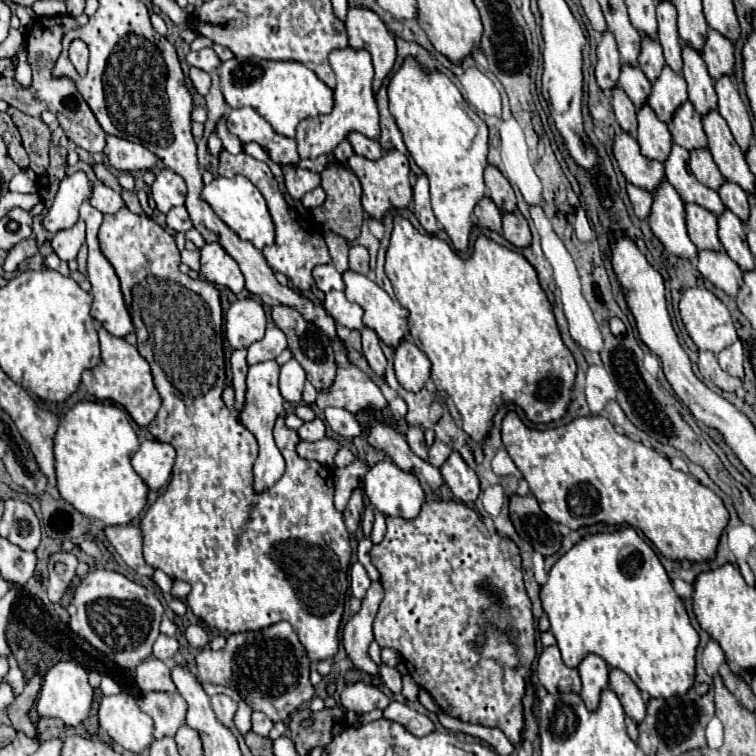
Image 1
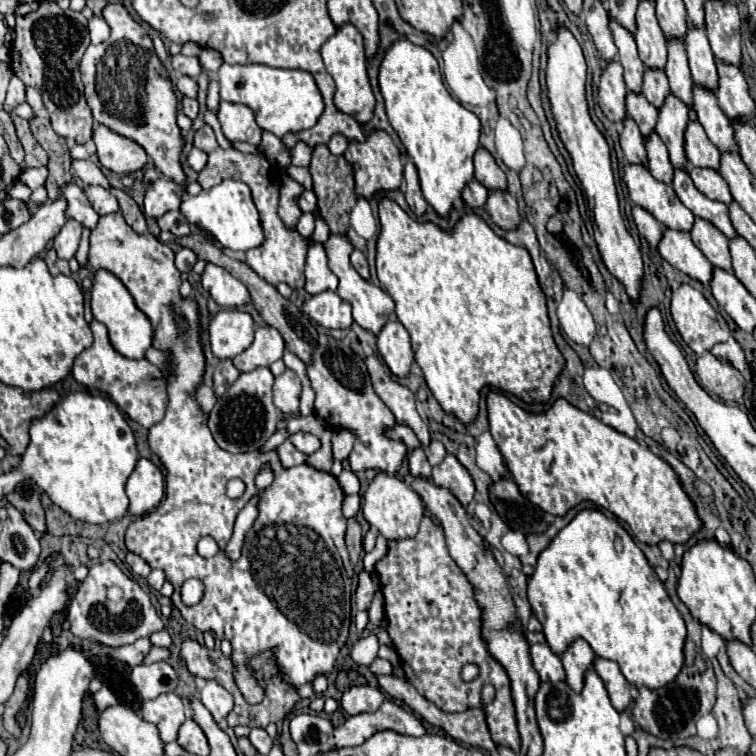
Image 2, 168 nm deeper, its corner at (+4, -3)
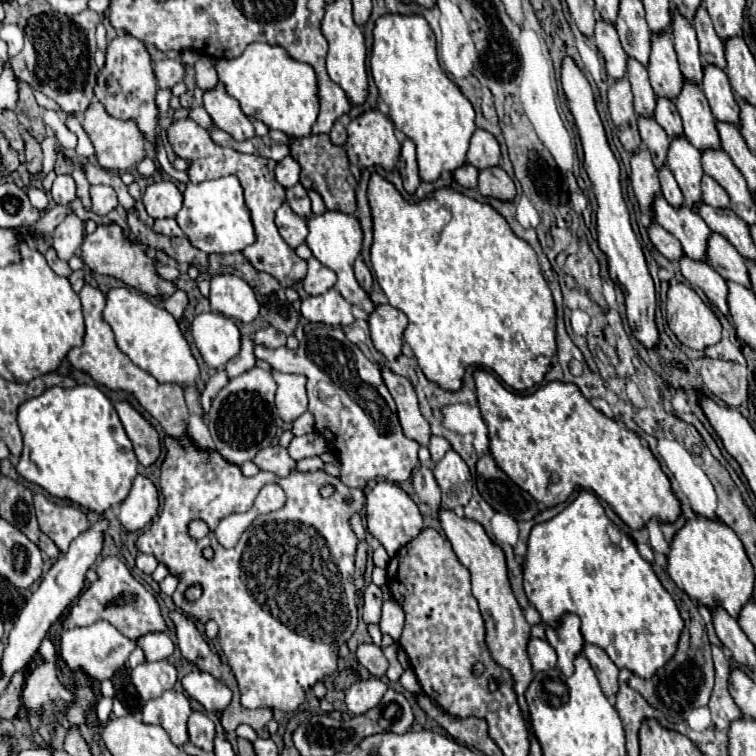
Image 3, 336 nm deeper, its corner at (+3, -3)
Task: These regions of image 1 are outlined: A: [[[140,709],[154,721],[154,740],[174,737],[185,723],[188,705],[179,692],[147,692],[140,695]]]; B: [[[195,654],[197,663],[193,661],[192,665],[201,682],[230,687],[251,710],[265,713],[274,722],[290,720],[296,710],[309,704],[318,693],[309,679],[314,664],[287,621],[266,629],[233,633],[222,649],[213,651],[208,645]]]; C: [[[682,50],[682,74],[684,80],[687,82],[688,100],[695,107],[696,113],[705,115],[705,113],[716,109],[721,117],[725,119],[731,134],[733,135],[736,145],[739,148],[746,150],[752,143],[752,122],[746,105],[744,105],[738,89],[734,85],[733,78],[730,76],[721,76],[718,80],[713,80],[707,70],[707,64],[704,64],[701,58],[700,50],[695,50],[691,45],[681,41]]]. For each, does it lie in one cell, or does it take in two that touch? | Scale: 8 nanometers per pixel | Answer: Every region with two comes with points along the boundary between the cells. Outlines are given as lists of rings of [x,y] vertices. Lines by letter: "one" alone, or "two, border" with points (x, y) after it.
A: one
B: one
C: two, border (714, 80), (713, 87), (717, 98), (716, 108)

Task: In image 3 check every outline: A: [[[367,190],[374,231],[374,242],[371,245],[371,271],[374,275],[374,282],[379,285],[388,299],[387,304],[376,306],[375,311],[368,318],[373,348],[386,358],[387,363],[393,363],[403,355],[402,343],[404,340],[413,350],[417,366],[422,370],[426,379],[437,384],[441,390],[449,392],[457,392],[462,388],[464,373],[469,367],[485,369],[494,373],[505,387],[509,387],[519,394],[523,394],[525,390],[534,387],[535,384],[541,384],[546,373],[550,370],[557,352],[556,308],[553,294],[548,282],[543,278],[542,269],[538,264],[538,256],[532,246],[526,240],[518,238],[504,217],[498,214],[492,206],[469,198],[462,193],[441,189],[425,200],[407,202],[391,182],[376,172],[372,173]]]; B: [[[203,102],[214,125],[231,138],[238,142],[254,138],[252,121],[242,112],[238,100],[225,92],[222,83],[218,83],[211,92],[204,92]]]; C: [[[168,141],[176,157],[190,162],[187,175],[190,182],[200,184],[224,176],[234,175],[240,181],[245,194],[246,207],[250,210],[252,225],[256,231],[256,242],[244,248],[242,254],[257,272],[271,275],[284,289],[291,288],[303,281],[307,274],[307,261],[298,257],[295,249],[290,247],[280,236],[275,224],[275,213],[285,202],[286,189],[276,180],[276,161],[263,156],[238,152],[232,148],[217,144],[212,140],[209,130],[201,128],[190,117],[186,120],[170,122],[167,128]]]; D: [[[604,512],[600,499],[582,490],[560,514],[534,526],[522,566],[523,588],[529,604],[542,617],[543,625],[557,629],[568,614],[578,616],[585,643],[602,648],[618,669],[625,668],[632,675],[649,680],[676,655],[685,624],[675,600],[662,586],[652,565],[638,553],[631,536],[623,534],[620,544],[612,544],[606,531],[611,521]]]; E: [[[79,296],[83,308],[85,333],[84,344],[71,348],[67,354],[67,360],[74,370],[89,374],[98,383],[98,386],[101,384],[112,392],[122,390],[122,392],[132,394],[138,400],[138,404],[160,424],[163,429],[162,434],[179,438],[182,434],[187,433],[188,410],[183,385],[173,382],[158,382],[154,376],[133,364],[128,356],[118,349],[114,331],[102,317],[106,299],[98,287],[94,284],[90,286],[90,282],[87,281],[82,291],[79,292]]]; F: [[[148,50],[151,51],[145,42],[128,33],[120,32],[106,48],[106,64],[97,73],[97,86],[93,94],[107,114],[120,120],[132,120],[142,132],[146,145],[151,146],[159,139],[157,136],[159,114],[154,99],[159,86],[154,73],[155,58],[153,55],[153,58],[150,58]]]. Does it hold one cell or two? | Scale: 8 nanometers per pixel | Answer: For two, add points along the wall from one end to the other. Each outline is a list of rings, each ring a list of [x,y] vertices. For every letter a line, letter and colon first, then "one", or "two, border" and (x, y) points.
A: two, border (388, 303), (399, 309), (407, 318), (407, 326), (402, 335), (403, 339)
B: one
C: one
D: one
E: one
F: one

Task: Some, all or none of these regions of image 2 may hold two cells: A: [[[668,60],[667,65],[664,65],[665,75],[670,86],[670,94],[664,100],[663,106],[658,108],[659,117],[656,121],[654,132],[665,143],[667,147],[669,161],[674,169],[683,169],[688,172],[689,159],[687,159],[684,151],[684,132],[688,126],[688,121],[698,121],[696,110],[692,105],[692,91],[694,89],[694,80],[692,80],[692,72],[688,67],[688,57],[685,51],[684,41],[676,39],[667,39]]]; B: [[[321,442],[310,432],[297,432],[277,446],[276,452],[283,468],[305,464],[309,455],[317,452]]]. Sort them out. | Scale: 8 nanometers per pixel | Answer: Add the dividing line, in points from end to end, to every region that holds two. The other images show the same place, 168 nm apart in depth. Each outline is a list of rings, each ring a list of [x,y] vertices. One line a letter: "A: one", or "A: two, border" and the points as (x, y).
A: two, border (670, 93), (677, 96), (686, 105), (687, 117), (690, 120)
B: two, border (287, 439), (297, 449), (308, 456)

